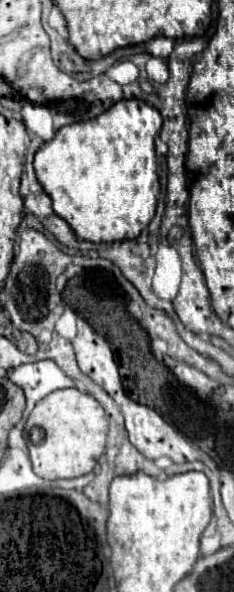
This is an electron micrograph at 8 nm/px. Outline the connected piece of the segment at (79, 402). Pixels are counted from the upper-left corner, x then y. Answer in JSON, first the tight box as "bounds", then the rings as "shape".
{"bounds":[25,389,107,479],"shape":[[[79,389],[53,391],[37,403],[25,423],[33,471],[43,479],[71,479],[91,473],[105,451],[107,413],[95,397]]]}

